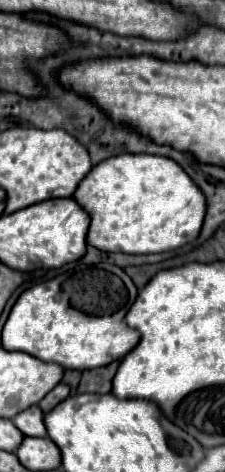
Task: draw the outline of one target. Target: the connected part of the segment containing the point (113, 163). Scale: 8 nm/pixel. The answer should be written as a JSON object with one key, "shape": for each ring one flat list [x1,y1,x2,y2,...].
{"shape":[[120,154,120,156,112,156,108,160,102,160,100,164,96,164,88,176,84,176,84,180,80,182,80,186,74,192,74,200,86,210,86,214,90,216,90,228,88,228,88,236,86,242,102,252,124,252,124,254,154,254,154,252,166,252,166,250,174,250,180,248,188,242,194,242,198,238,198,232,202,228,204,222,204,196,200,196,200,190,196,188,196,184,192,184,192,180,188,180,188,174,170,158,164,156,150,156,150,154]]}

